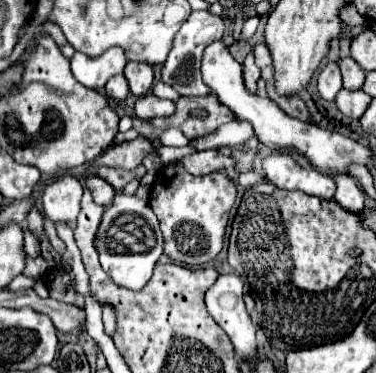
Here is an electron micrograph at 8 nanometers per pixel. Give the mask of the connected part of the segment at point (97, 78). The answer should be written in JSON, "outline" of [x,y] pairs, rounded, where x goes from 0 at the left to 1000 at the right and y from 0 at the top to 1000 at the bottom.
{"outline":[[[285,131],[269,153],[242,158],[221,142],[189,153],[189,190],[199,212],[237,239],[274,239],[295,201],[327,196],[338,158],[322,131]]]}

